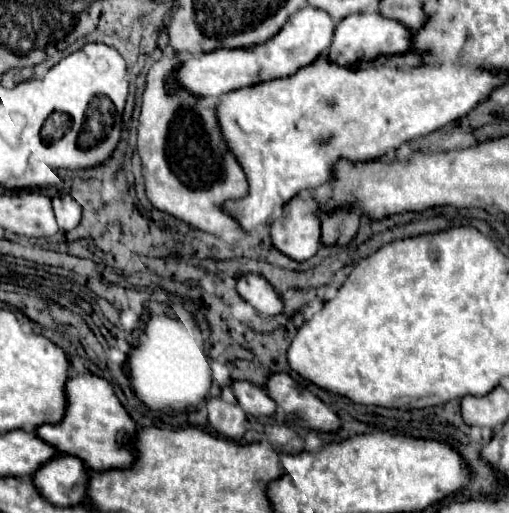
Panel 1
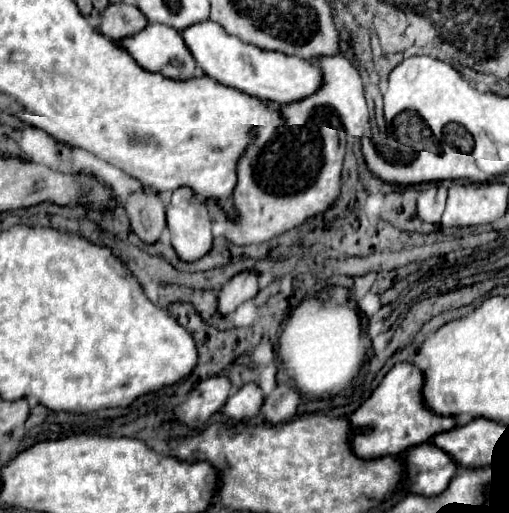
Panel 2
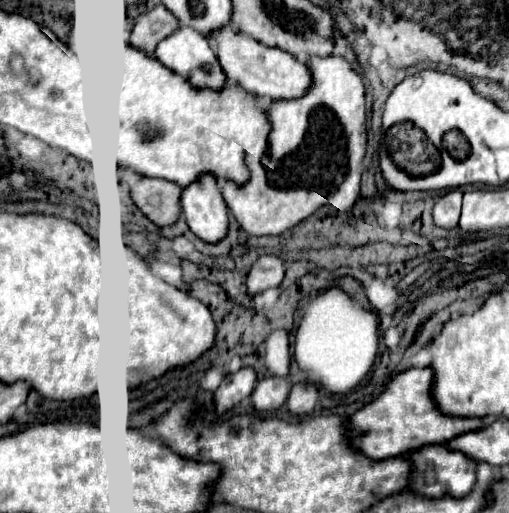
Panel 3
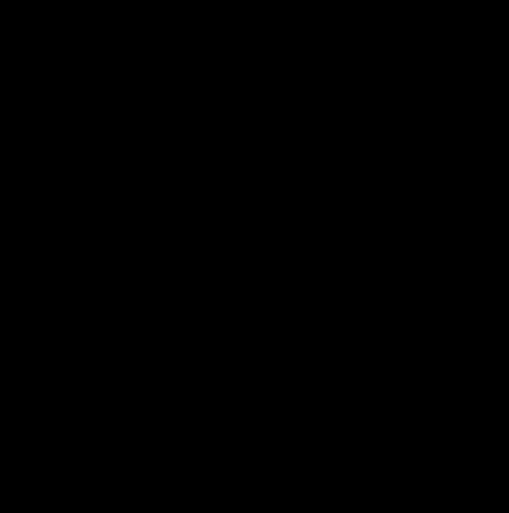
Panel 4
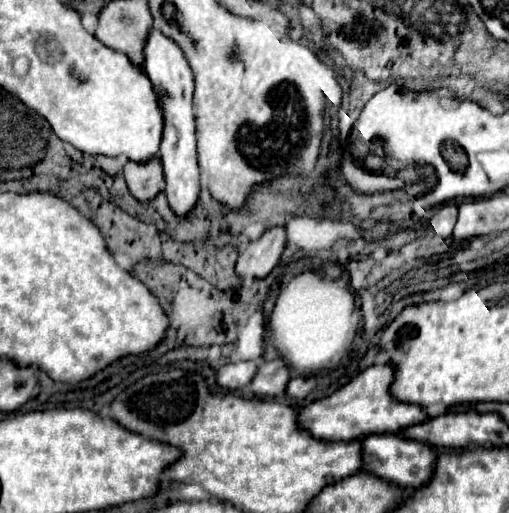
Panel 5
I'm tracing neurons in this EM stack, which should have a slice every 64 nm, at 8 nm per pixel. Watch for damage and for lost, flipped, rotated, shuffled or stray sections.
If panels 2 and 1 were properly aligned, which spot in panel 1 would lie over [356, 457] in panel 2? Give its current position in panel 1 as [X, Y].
[145, 467]

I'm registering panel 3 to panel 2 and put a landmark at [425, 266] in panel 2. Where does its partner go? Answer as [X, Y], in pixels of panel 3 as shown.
[433, 261]

